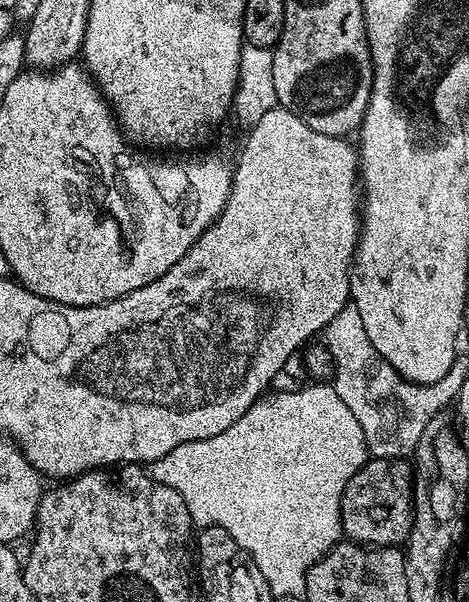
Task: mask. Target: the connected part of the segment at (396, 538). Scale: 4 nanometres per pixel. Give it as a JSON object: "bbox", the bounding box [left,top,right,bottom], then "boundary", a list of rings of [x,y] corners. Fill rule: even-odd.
{"bbox":[340,456,414,547],"boundary":[[[373,456],[349,479],[340,500],[340,528],[347,540],[377,543],[382,547],[396,547],[407,542],[412,530],[414,469],[406,462]]]}

